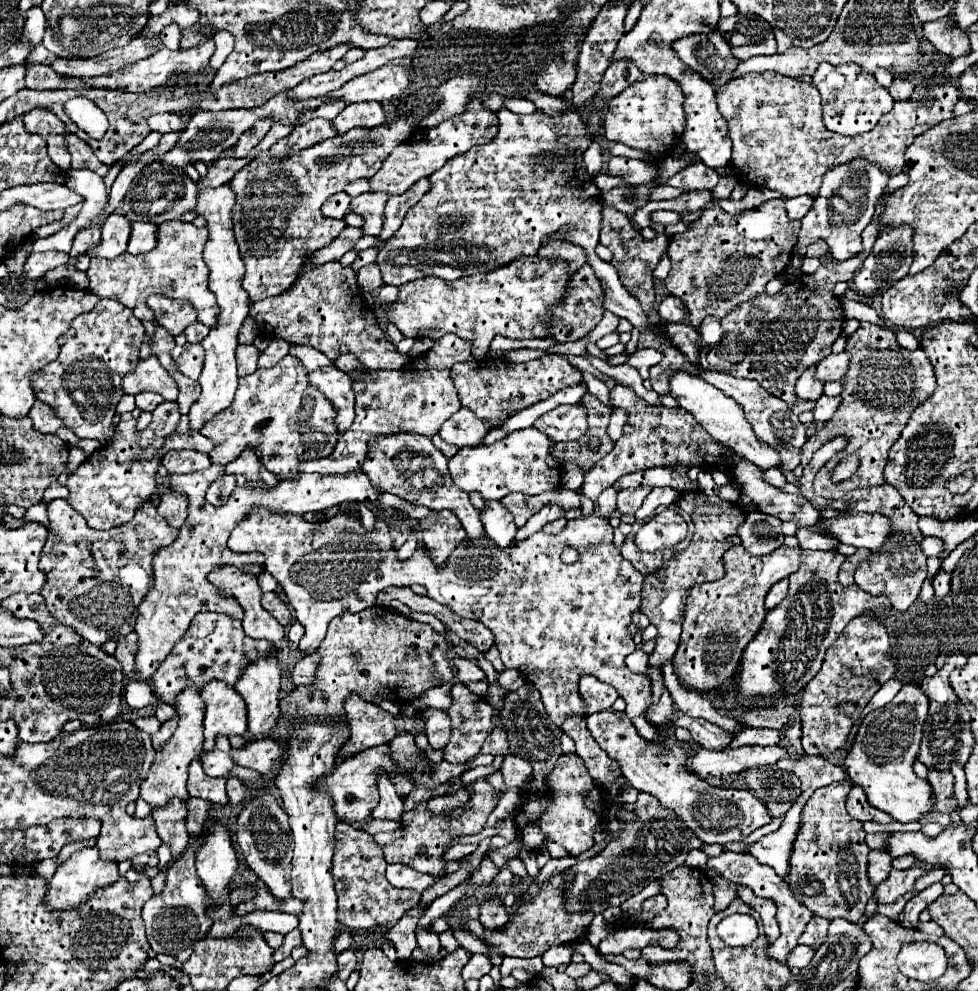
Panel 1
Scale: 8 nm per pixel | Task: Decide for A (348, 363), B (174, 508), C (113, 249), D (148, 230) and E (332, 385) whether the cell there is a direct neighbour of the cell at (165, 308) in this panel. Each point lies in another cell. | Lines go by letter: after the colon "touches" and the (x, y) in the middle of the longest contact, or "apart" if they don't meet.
A: apart
B: apart
C: apart
D: apart
E: apart

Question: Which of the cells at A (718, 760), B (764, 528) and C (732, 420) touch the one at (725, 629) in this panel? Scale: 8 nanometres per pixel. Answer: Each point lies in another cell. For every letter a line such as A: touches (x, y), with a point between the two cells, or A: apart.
A: apart
B: touches (762, 554)
C: apart

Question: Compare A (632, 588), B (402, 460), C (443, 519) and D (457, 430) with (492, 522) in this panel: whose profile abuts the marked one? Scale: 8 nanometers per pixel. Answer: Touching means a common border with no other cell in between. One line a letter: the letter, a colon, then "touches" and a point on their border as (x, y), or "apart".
A: touches (497, 545)
B: touches (482, 523)
C: apart
D: apart

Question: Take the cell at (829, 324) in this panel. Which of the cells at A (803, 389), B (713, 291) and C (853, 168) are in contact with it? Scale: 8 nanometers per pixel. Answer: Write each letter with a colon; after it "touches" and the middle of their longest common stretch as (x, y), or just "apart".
A: touches (795, 383)
B: touches (731, 311)
C: touches (860, 234)

